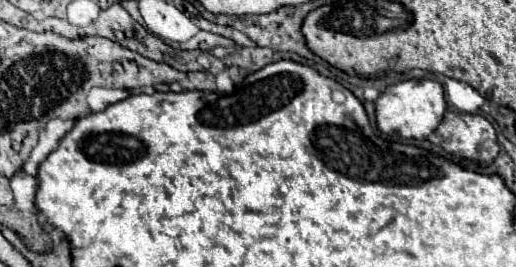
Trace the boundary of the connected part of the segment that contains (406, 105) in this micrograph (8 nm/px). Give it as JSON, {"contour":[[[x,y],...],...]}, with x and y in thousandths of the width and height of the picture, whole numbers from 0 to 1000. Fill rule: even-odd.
{"contour":[[[793,296],[754,318],[727,378],[731,476],[738,498],[769,498],[781,521],[824,521],[831,513],[859,446],[866,408],[859,326],[835,296]]]}

